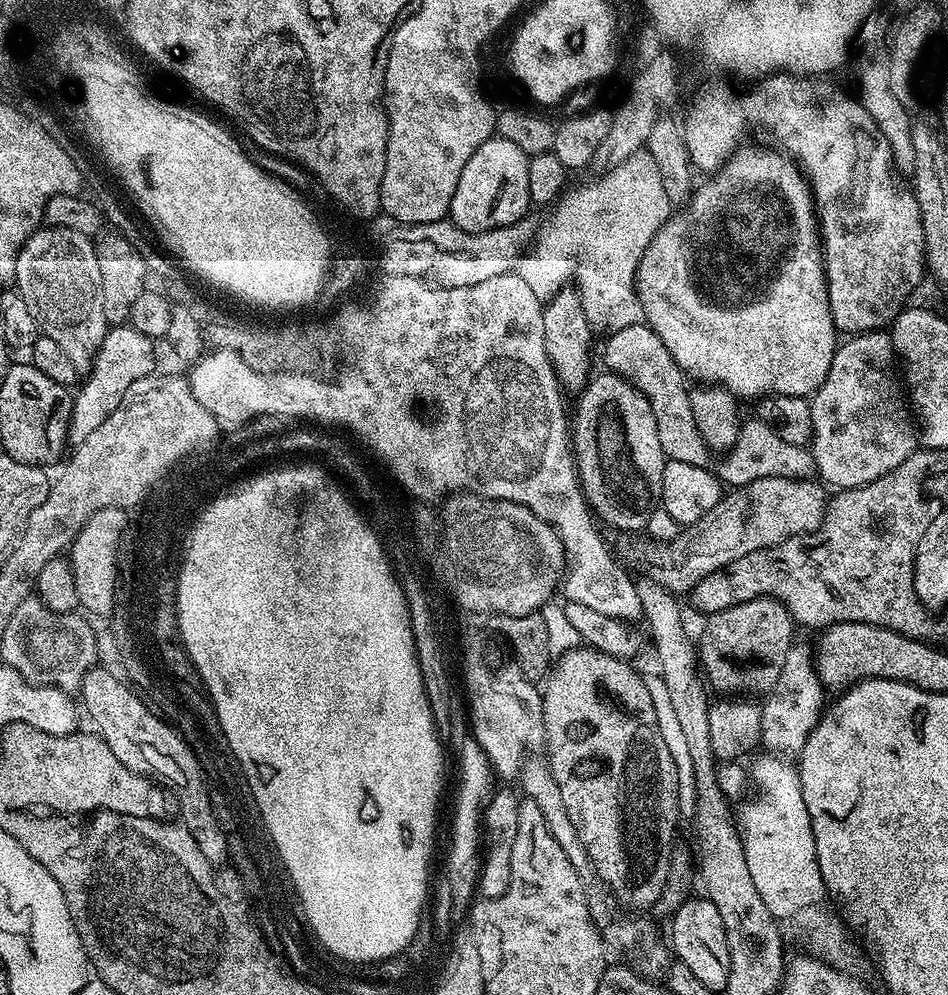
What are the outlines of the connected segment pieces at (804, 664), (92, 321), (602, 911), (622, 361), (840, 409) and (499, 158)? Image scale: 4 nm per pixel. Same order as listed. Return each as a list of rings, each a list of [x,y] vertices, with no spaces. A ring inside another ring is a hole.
[[[793,646],[786,654],[786,660],[782,662],[780,670],[780,680],[777,682],[774,691],[767,697],[768,700],[763,702],[760,709],[761,712],[761,730],[760,739],[763,747],[766,746],[776,754],[788,754],[784,752],[792,752],[792,754],[799,753],[800,747],[804,744],[808,737],[808,729],[812,727],[814,721],[817,719],[818,713],[825,707],[826,689],[821,684],[820,679],[816,676],[816,670],[811,659],[804,657],[804,652],[800,646]]]
[[[37,228],[16,255],[14,287],[20,291],[18,299],[26,302],[42,335],[58,342],[66,358],[74,362],[77,373],[87,374],[110,327],[102,310],[102,277],[96,244],[69,228]]]
[[[529,758],[524,761],[524,768],[518,777],[519,791],[525,797],[534,802],[538,802],[538,810],[542,810],[542,818],[546,818],[546,826],[550,826],[550,834],[554,834],[554,842],[562,846],[563,853],[570,860],[570,866],[578,874],[578,878],[584,884],[584,893],[588,899],[588,909],[597,925],[603,926],[602,935],[609,945],[616,948],[633,948],[636,951],[635,967],[639,969],[645,977],[656,978],[656,975],[663,973],[670,963],[670,952],[667,947],[660,945],[658,937],[652,933],[652,928],[644,920],[612,920],[608,925],[604,925],[612,916],[612,904],[610,892],[602,883],[596,871],[592,869],[590,858],[574,830],[574,822],[570,822],[570,814],[566,814],[566,806],[562,806],[562,790],[558,790],[558,782],[554,782],[554,774],[548,767],[547,759]]]
[[[647,323],[627,324],[615,329],[612,337],[604,344],[603,367],[632,384],[650,402],[654,410],[654,422],[658,426],[658,442],[668,460],[707,465],[710,449],[708,443],[698,434],[694,414],[688,401],[689,389],[684,388],[685,373],[674,362],[670,350],[662,346],[662,340]]]
[[[877,330],[861,332],[845,340],[848,341],[845,344],[843,341],[837,347],[826,378],[810,397],[813,418],[810,451],[814,472],[825,485],[833,484],[836,490],[865,488],[867,484],[872,484],[906,462],[908,455],[918,448],[914,420],[898,379],[898,359],[893,351],[891,335],[887,331]]]
[[[503,138],[482,142],[458,178],[450,209],[451,223],[467,232],[485,232],[525,219],[530,209],[526,186],[528,157],[522,150],[518,150],[518,146],[514,146],[514,142]]]

